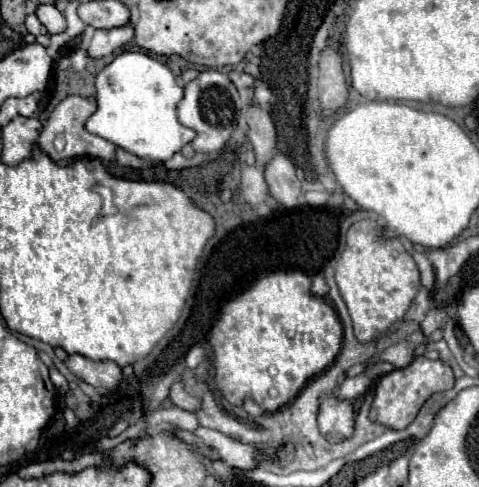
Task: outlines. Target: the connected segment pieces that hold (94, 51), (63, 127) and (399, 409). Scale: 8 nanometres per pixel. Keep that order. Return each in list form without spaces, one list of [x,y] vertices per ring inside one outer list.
[[[132,24],[122,26],[122,28],[112,28],[112,30],[96,30],[88,44],[88,56],[90,58],[110,56],[116,48],[128,44],[132,36],[134,36]]]
[[[68,96],[68,98],[64,98],[54,108],[54,112],[48,118],[48,122],[44,124],[44,130],[42,130],[40,140],[38,140],[38,146],[42,148],[42,152],[48,154],[54,162],[58,162],[58,160],[72,160],[76,156],[90,156],[90,158],[112,162],[114,154],[116,154],[116,146],[112,142],[100,138],[100,136],[90,134],[84,128],[86,120],[94,114],[94,110],[96,110],[96,102],[90,100],[90,98],[82,98],[82,96]]]
[[[418,358],[412,364],[408,364],[406,368],[392,370],[390,374],[384,374],[374,382],[374,402],[372,402],[370,418],[374,422],[380,422],[380,424],[388,426],[388,428],[402,430],[416,418],[420,406],[432,394],[450,390],[452,386],[454,386],[454,374],[446,364],[442,364],[440,360]]]

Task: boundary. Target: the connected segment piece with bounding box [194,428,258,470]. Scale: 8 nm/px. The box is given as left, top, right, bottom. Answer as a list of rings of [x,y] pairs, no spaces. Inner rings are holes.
[[[196,428],[194,434],[204,440],[204,444],[220,456],[226,464],[240,468],[240,470],[250,470],[258,466],[258,454],[254,446],[244,446],[242,442],[236,442],[234,438],[228,438],[220,432],[208,430],[208,428]]]

